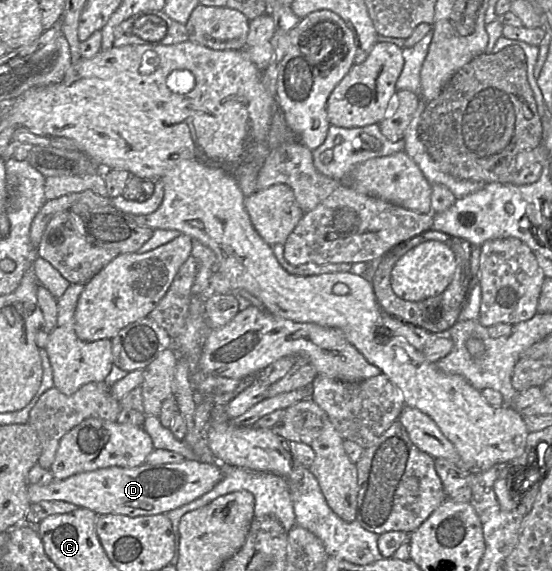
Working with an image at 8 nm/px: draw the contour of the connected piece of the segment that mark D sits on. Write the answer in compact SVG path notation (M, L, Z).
M218 462L146 464L133 468L107 467L78 473L48 484L28 484L27 497L33 503L64 501L86 508L97 515L116 514L129 517L166 514L210 492L224 477Z

